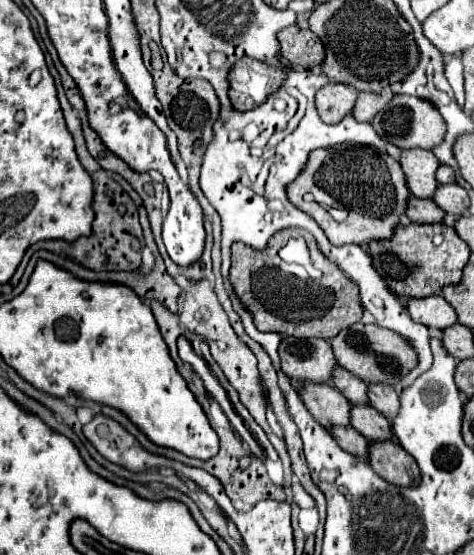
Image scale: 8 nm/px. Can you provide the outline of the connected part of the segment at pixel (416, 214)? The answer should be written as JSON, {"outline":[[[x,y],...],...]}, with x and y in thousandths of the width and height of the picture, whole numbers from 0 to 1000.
{"outline":[[[865,355],[857,387],[873,402],[932,402],[937,398],[937,380],[911,362],[911,359],[882,359]]]}

